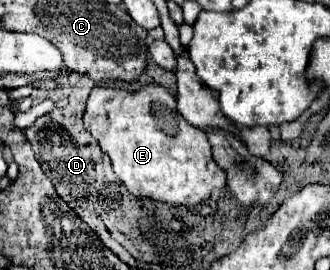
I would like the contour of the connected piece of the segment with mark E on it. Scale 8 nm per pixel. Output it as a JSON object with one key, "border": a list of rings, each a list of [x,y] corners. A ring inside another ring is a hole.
{"border":[[[150,84],[140,92],[126,92],[116,88],[94,88],[86,112],[84,124],[90,134],[100,142],[100,148],[112,160],[116,176],[124,182],[130,194],[138,198],[150,198],[158,202],[166,202],[172,206],[196,206],[210,198],[214,190],[222,190],[226,186],[226,174],[212,158],[210,142],[206,134],[198,128],[186,124],[186,120],[176,110],[176,98],[162,86]]]}

